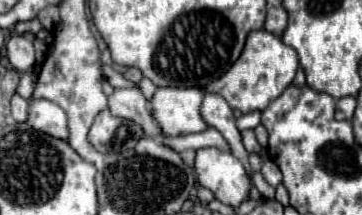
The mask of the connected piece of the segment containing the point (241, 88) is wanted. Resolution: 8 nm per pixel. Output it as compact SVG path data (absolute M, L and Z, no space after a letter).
M256 30L248 34L244 52L240 58L230 66L222 78L216 78L206 86L208 92L222 94L234 110L240 112L254 112L254 110L264 110L272 100L276 100L294 80L298 70L298 54L294 48L286 46L280 36L270 34L266 30Z

